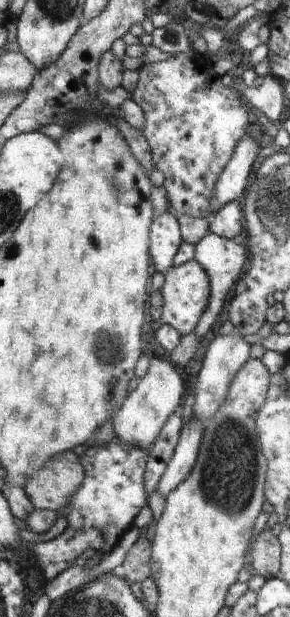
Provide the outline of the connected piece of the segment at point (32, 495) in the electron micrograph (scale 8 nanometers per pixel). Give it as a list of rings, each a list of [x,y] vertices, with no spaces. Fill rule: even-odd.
[[[73,451],[54,457],[40,473],[26,479],[23,491],[38,510],[61,512],[84,481],[84,469]]]

